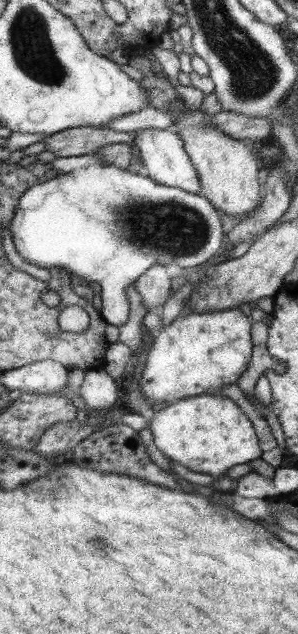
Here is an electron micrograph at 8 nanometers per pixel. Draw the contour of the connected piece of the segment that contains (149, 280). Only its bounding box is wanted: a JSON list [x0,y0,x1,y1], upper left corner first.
[135,264,173,311]

